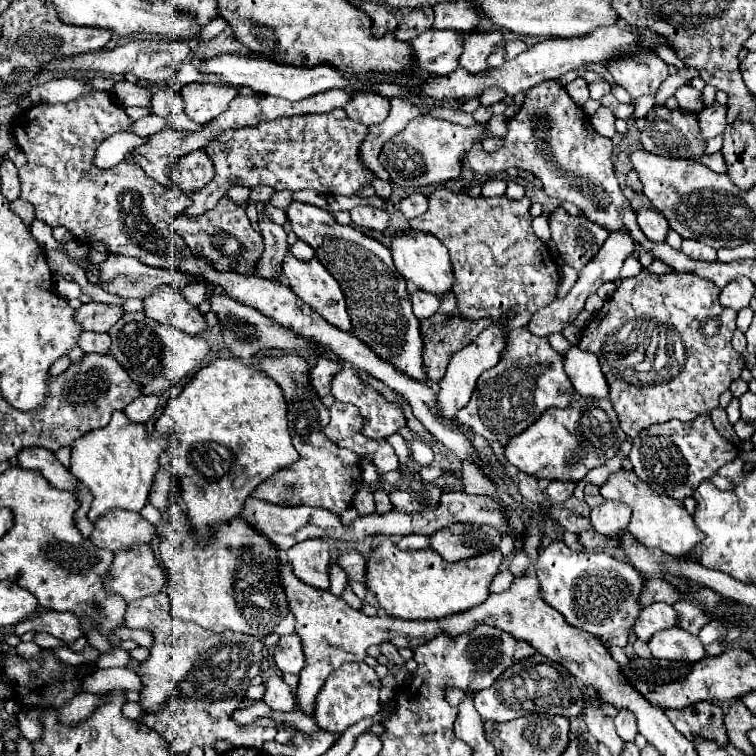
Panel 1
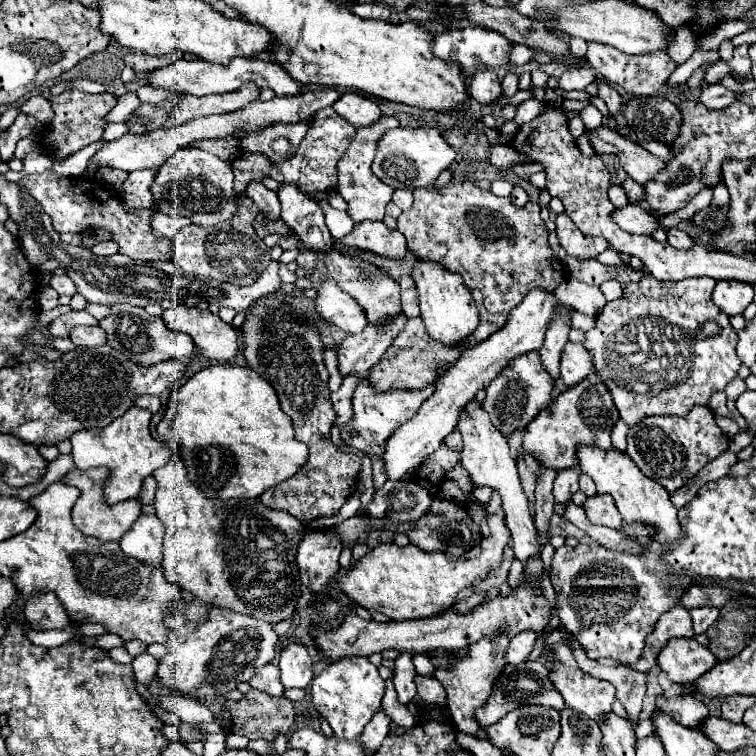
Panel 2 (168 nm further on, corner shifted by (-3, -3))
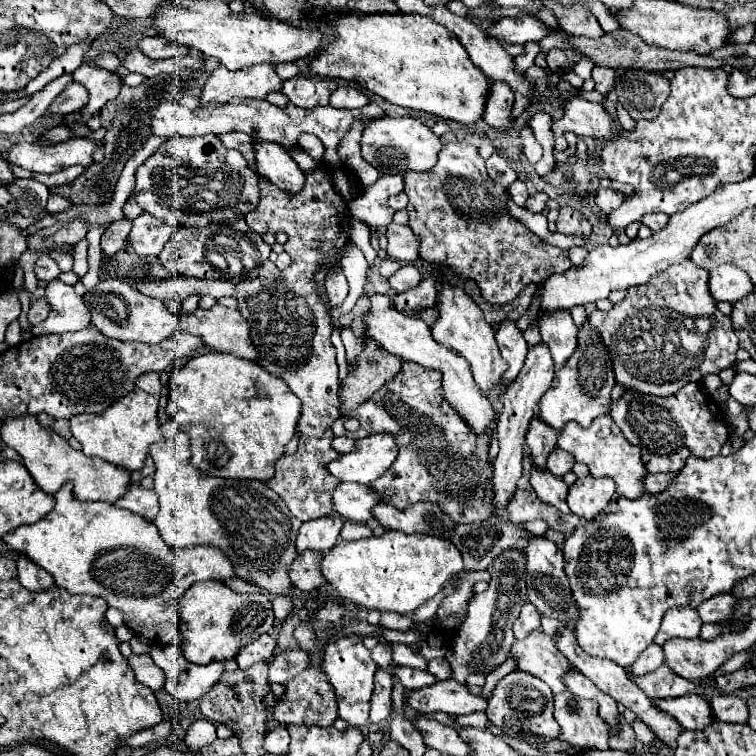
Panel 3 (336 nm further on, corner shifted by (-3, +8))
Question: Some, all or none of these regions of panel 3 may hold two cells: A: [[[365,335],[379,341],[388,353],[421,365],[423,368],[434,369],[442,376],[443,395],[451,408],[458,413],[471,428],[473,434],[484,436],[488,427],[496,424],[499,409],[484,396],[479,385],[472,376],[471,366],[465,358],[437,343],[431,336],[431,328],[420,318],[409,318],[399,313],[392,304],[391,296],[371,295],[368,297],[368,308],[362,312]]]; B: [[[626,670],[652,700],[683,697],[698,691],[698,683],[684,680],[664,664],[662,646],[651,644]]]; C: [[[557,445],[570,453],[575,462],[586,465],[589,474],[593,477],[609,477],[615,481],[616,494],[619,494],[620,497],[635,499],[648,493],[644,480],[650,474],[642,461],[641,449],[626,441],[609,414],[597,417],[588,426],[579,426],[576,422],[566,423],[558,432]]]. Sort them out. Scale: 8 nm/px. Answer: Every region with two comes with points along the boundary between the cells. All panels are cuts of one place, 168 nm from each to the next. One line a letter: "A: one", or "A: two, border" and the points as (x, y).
A: one
B: two, border (664, 664), (645, 674), (639, 676), (631, 675)
C: one

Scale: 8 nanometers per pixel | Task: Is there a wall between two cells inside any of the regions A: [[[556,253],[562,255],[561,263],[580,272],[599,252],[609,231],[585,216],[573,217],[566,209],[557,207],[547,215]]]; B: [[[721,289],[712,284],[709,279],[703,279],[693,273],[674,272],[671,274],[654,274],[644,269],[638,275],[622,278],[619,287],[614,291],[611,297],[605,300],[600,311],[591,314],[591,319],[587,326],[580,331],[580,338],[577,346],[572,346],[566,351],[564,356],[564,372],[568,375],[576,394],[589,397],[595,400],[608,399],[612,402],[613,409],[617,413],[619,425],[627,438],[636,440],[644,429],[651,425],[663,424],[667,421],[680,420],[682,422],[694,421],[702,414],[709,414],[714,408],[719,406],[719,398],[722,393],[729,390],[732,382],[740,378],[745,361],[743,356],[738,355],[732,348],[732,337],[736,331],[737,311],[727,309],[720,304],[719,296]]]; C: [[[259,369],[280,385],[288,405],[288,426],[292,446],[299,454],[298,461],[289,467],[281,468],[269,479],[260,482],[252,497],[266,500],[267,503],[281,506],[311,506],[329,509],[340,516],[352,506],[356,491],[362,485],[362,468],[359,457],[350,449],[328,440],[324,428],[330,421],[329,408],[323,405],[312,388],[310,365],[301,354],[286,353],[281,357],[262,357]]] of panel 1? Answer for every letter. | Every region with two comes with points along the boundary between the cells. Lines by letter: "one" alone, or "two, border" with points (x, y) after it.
A: one
B: two, border (577, 347), (591, 352), (598, 359), (601, 372), (606, 378), (609, 387), (609, 399)
C: one

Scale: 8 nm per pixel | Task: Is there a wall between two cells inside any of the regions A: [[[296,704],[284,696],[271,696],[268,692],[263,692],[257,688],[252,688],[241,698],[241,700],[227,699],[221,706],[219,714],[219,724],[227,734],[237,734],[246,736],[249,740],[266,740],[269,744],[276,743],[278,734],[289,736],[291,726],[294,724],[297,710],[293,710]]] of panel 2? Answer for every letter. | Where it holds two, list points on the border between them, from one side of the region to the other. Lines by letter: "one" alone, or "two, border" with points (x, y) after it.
A: one

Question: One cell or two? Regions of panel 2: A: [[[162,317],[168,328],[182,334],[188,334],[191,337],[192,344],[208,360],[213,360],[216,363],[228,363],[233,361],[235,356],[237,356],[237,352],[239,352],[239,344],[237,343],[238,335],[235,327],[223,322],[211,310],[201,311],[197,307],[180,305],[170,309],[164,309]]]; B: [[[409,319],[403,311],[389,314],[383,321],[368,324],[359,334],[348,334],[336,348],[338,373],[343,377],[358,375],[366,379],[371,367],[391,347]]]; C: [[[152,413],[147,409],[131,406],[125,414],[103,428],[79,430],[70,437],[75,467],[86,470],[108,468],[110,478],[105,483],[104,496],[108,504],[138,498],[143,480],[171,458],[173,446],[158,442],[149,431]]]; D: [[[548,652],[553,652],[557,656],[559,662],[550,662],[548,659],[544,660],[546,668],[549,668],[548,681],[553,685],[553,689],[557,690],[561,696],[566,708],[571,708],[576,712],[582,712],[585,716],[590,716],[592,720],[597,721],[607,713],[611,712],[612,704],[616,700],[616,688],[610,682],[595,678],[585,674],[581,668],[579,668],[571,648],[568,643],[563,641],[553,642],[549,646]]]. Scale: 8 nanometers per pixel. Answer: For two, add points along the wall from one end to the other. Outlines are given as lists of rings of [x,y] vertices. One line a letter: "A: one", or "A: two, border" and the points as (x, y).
A: one
B: one
C: one
D: one

